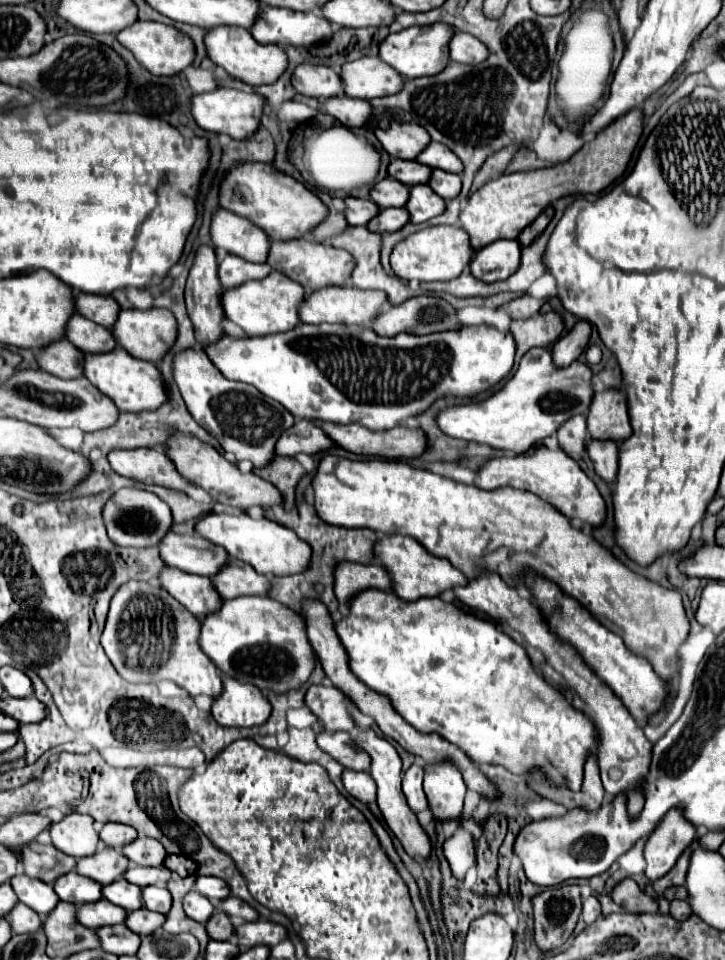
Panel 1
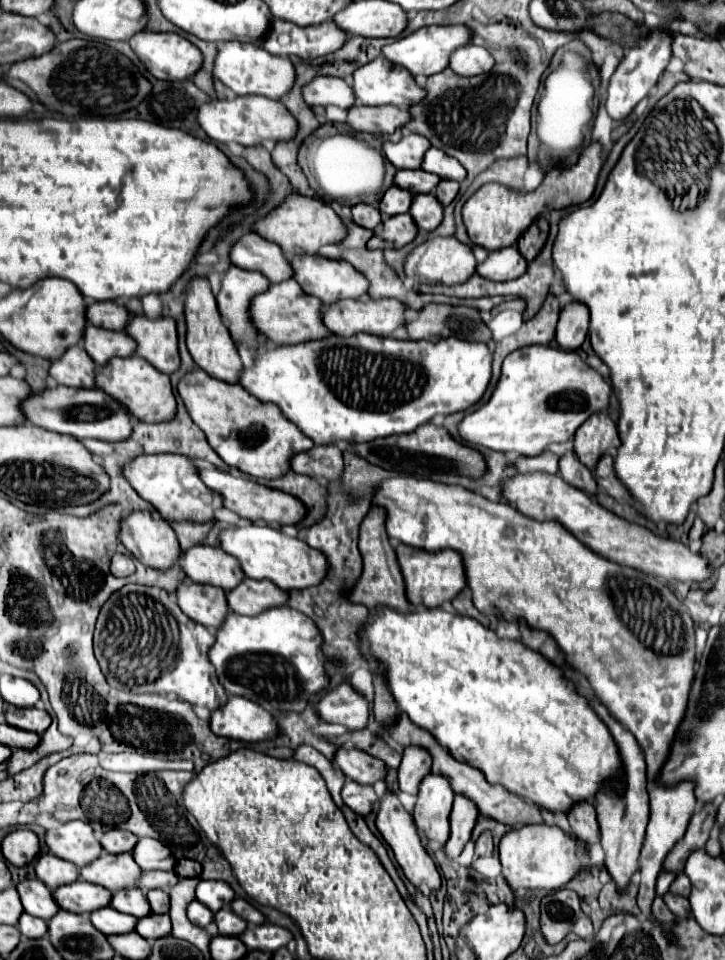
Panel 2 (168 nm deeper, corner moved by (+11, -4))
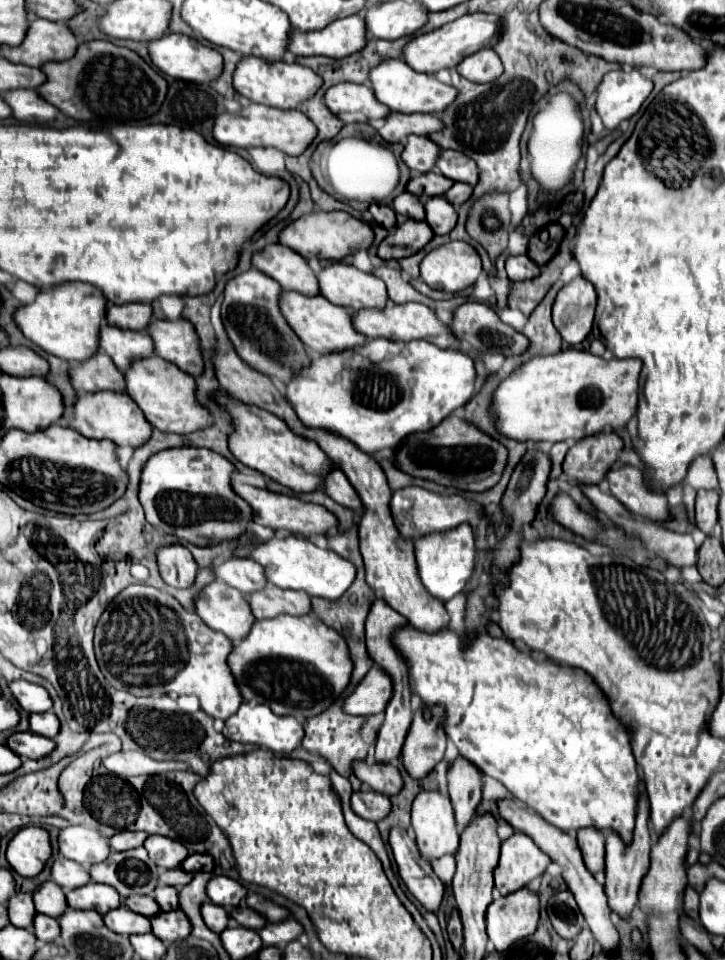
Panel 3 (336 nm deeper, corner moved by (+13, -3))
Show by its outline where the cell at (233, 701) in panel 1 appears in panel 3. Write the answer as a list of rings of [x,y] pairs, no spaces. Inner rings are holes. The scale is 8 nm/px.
[[[242,704],[238,708],[236,714],[232,714],[228,720],[226,720],[226,730],[224,730],[224,736],[228,740],[234,740],[234,742],[242,742],[242,744],[258,744],[258,746],[268,746],[272,752],[292,752],[302,736],[304,736],[304,730],[302,730],[302,724],[292,718],[292,716],[276,716],[270,712],[270,708],[266,704],[258,704],[258,706],[250,706],[250,704]]]

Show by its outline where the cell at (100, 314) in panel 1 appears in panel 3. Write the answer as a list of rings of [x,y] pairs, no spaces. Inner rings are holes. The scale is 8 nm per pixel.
[[[108,304],[106,308],[106,322],[118,328],[144,330],[150,318],[152,318],[150,304],[122,304],[122,306]]]

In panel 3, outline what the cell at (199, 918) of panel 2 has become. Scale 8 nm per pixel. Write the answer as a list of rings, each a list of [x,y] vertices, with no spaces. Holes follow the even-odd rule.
[[[208,900],[200,906],[200,914],[202,914],[204,924],[216,934],[220,934],[228,926],[228,912],[224,908],[208,902]]]

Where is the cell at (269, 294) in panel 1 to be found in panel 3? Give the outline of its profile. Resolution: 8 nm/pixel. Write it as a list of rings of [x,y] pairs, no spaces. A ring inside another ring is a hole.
[[[282,290],[278,304],[280,304],[280,312],[282,312],[284,320],[296,332],[296,336],[302,340],[302,344],[306,346],[306,352],[310,356],[320,356],[320,352],[334,352],[336,348],[350,348],[352,344],[362,344],[366,340],[352,328],[352,320],[350,320],[350,314],[346,308],[324,300],[324,296],[320,296],[320,294],[304,296],[294,290]]]

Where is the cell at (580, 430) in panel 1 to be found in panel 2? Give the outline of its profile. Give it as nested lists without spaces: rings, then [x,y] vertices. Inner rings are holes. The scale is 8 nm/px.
[[[572,451],[560,459],[560,475],[568,485],[572,485],[572,487],[576,487],[576,489],[580,489],[592,497],[598,491],[598,483],[594,481],[590,469],[584,467]]]

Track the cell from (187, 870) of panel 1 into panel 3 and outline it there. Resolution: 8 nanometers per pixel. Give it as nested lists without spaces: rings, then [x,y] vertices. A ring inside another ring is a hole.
[[[190,854],[184,862],[182,862],[182,868],[190,874],[194,872],[212,872],[214,868],[214,860],[208,856],[208,854]]]

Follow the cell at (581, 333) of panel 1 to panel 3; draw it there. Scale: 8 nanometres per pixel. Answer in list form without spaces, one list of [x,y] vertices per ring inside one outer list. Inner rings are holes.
[[[582,276],[574,278],[558,292],[552,308],[552,322],[566,344],[576,346],[588,336],[594,320],[594,306],[596,292]]]

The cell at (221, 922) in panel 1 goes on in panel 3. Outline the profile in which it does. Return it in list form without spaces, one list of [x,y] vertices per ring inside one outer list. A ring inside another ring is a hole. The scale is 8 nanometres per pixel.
[[[244,904],[244,906],[236,906],[236,908],[232,908],[232,910],[230,910],[230,918],[236,920],[240,926],[250,928],[250,930],[262,928],[262,926],[266,924],[264,916],[260,916],[258,912],[252,912],[250,908],[246,908],[246,904]]]

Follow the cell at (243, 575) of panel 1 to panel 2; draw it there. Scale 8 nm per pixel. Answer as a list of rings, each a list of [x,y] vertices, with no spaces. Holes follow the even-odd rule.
[[[246,579],[232,591],[228,591],[228,605],[238,615],[258,615],[268,607],[286,605],[288,591],[278,589],[270,581]]]

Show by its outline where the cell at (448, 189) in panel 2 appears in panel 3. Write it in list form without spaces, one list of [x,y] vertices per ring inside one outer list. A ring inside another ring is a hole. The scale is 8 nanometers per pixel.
[[[454,182],[452,188],[444,194],[444,198],[452,204],[452,206],[460,206],[462,202],[466,202],[472,194],[472,186],[464,184],[464,182]]]

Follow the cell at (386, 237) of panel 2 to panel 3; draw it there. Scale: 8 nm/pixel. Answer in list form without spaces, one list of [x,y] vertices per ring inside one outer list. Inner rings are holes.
[[[408,218],[404,222],[398,222],[396,228],[378,244],[376,254],[382,260],[406,258],[426,246],[432,236],[434,232],[428,228],[428,224],[424,224],[422,220]]]

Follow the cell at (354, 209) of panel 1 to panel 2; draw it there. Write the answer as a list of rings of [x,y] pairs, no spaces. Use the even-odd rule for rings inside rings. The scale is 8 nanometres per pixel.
[[[360,203],[356,207],[352,207],[352,217],[358,225],[366,227],[366,229],[378,229],[380,223],[382,223],[382,215],[378,211],[378,207],[372,207],[372,205],[366,205],[366,203]]]

